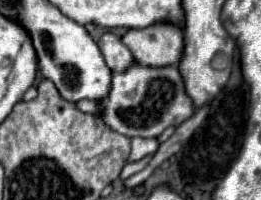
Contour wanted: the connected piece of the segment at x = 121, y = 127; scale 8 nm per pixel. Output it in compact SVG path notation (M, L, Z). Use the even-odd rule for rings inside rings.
M133 65L123 73L113 73L111 93L105 101L103 121L117 133L127 137L159 137L167 125L181 125L195 113L195 105L185 91L183 77L177 67L143 67Z

